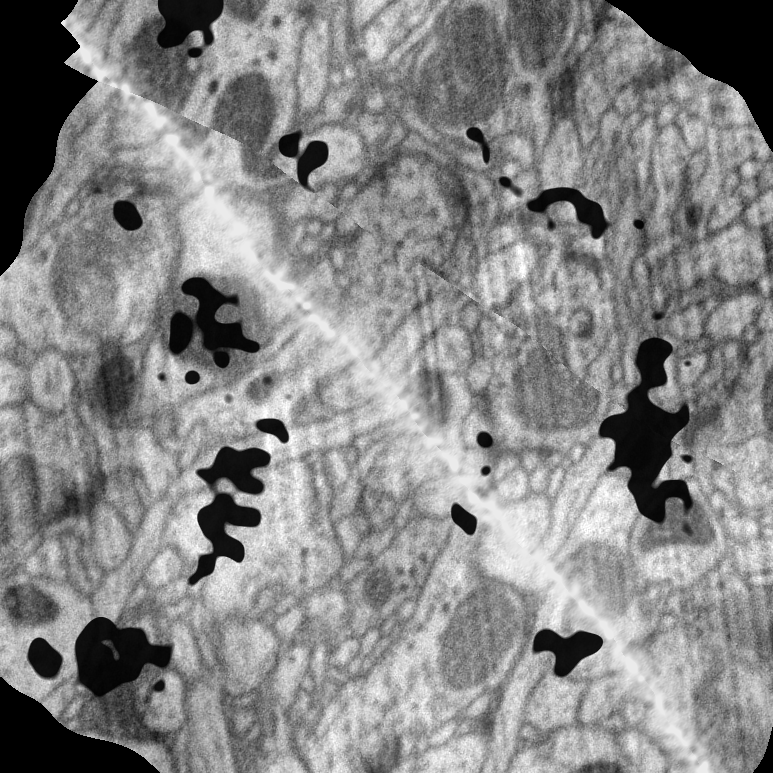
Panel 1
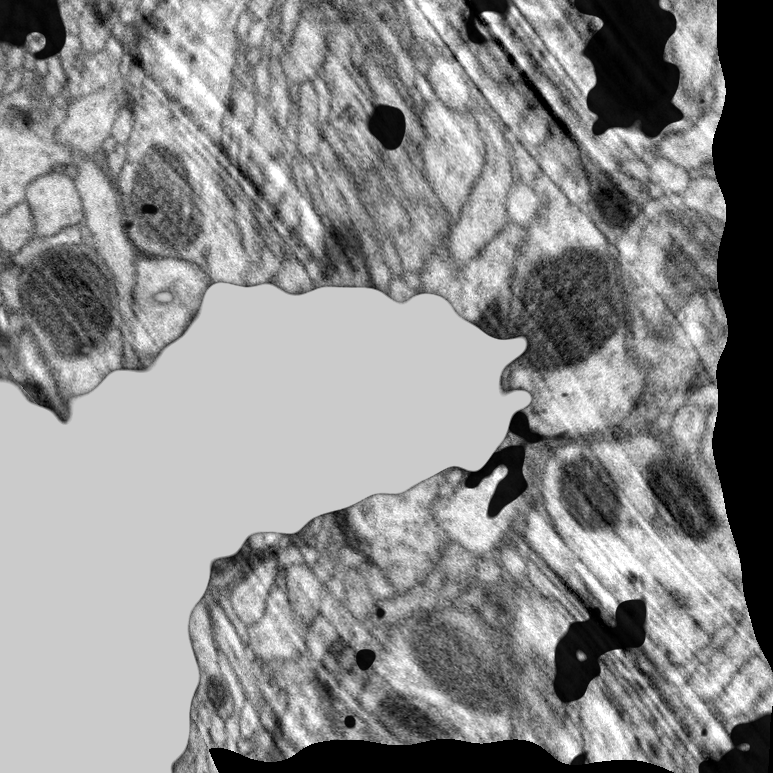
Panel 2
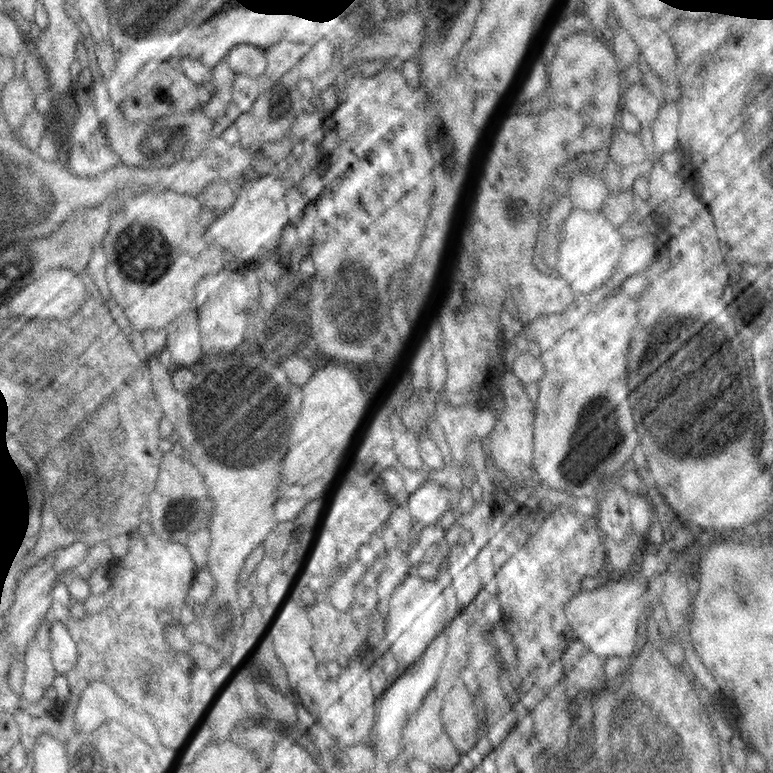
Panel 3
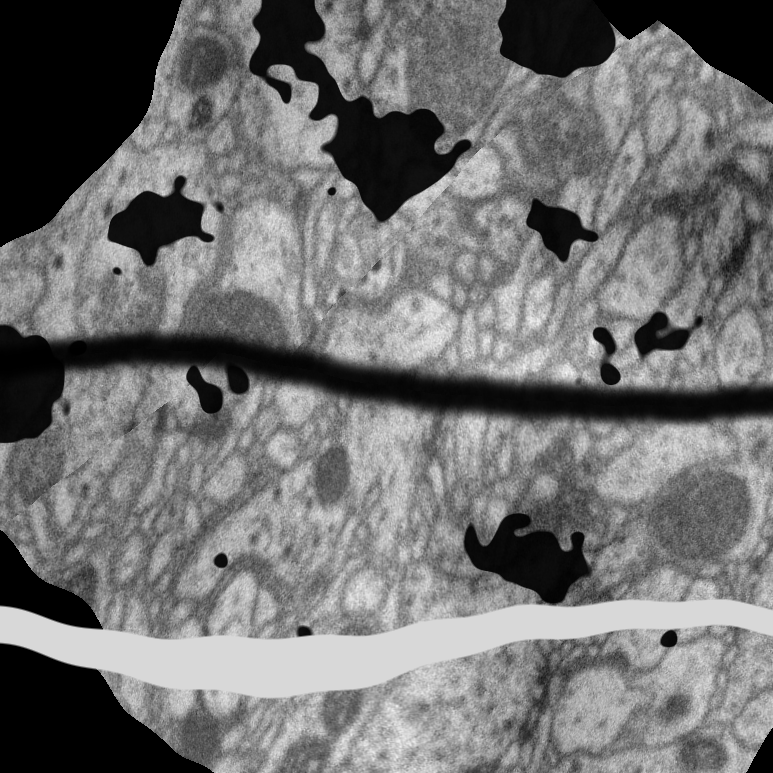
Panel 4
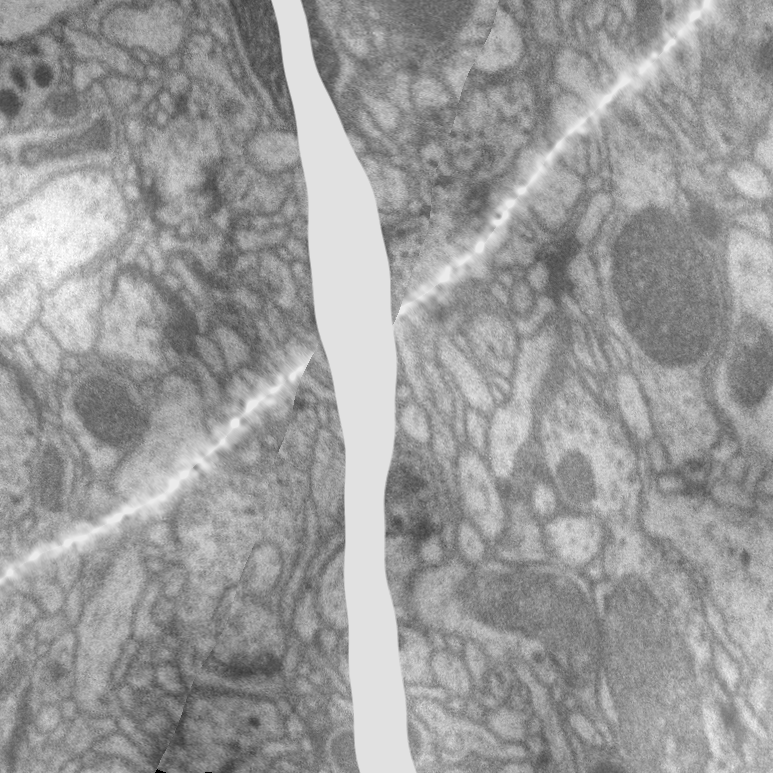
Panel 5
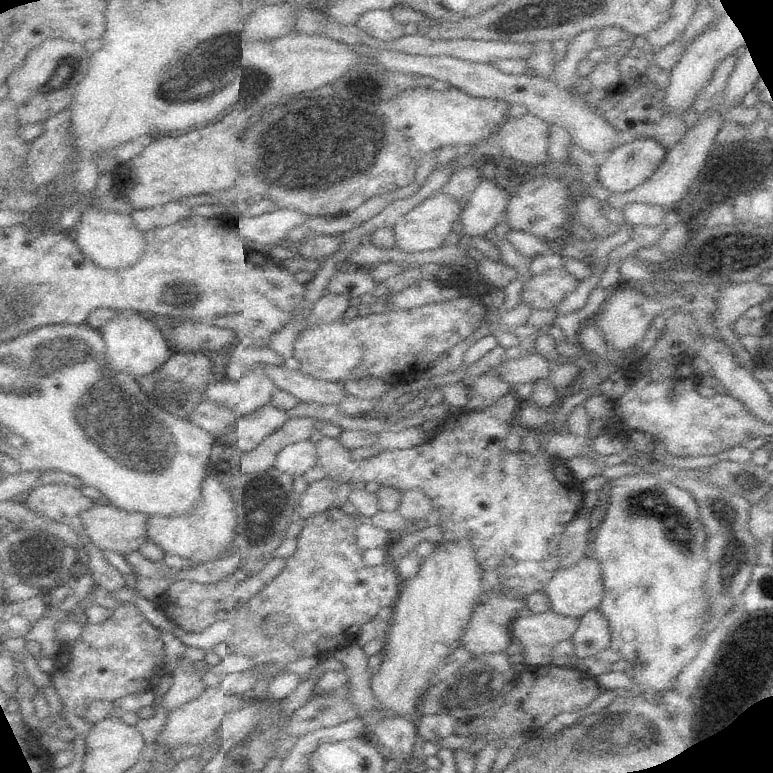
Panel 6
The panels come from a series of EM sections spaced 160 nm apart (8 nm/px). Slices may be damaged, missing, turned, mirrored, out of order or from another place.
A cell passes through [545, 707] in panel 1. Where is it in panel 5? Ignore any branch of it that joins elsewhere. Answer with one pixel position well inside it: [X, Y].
[70, 316]

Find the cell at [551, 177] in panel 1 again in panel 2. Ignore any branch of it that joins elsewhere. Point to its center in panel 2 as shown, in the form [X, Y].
[277, 637]

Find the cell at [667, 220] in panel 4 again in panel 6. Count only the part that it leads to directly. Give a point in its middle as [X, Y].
[202, 536]

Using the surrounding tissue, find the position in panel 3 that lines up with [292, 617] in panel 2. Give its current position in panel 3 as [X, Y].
[454, 718]

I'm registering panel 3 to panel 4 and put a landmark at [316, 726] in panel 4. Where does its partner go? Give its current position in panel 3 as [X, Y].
[459, 122]

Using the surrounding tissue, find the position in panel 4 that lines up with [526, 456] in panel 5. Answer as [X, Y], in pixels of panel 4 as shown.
[494, 267]

